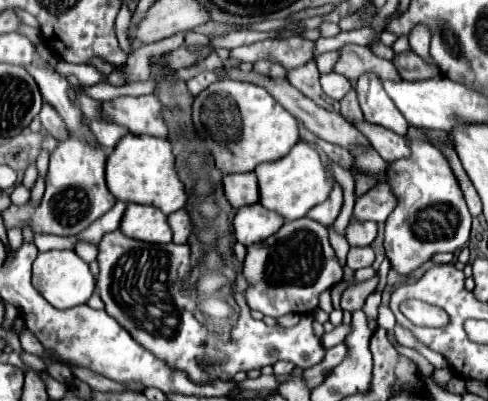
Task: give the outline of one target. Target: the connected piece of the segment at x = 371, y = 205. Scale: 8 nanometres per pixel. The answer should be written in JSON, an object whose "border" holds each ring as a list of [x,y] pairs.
{"border":[[[379,184],[377,188],[371,188],[367,194],[357,198],[353,218],[359,222],[365,222],[369,218],[375,218],[375,222],[385,222],[393,208],[395,196],[391,194],[389,184]]]}

